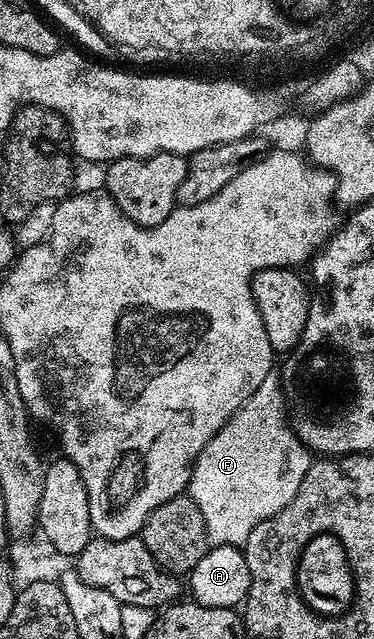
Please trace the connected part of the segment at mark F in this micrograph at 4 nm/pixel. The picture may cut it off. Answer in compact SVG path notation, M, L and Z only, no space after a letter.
M270 374L263 378L263 382L259 382L259 390L255 390L249 401L218 430L215 438L207 442L193 463L187 495L195 502L195 506L199 506L199 514L203 514L210 545L243 546L259 522L279 514L279 510L283 510L283 506L287 506L295 494L299 494L299 486L303 486L303 478L313 462L310 449L305 447L287 419L287 401L281 377Z

